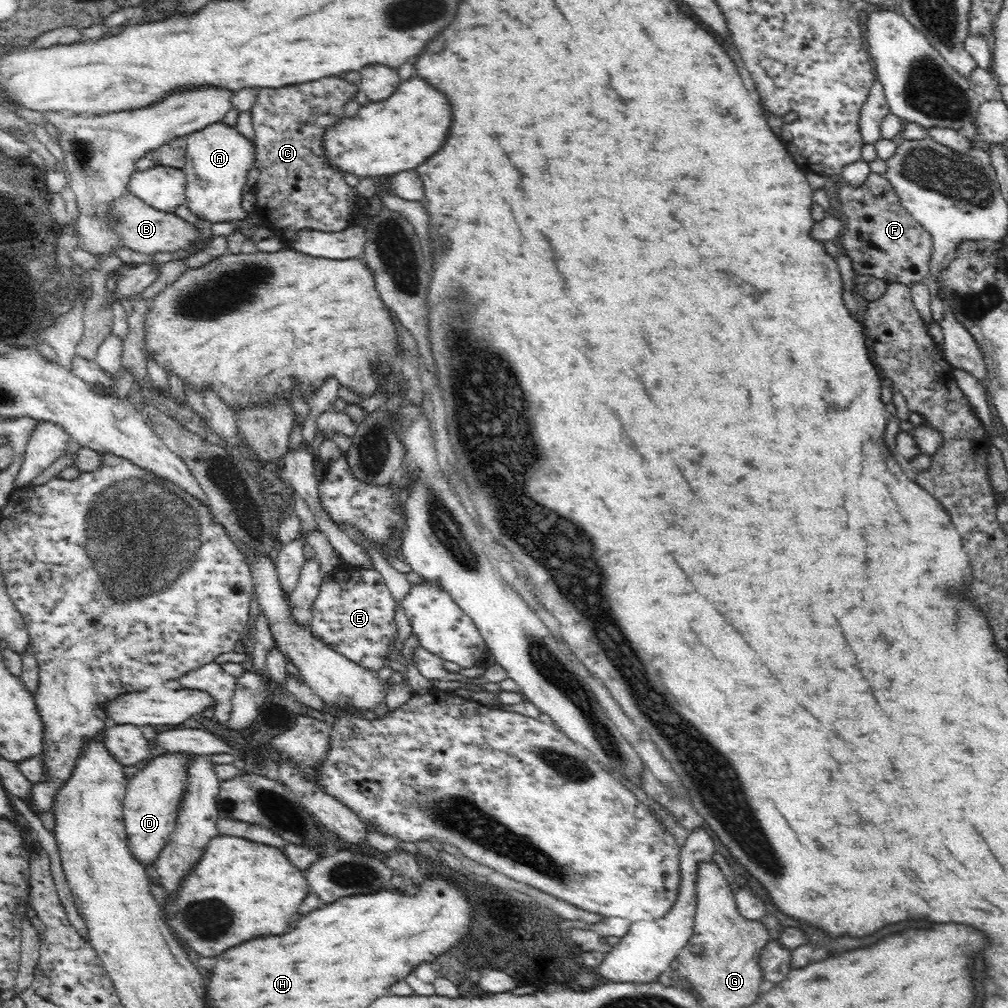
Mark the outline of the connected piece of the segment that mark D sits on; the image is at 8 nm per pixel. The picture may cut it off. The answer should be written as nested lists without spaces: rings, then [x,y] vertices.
[[[184,754],[153,755],[152,762],[127,780],[126,794],[124,794],[124,825],[129,837],[128,847],[132,855],[143,865],[150,864],[158,856],[159,850],[167,838],[176,831],[176,818],[178,818],[178,804],[182,802],[182,794],[188,786],[186,764],[190,762]]]

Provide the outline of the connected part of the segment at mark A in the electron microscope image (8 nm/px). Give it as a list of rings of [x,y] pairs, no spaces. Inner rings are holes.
[[[231,122],[211,124],[198,132],[192,132],[184,137],[184,140],[187,142],[187,154],[182,166],[185,178],[183,196],[189,210],[199,218],[210,220],[212,223],[245,220],[250,213],[242,208],[242,195],[248,172],[252,166],[255,166],[255,149],[251,148],[250,140],[243,136]]]

